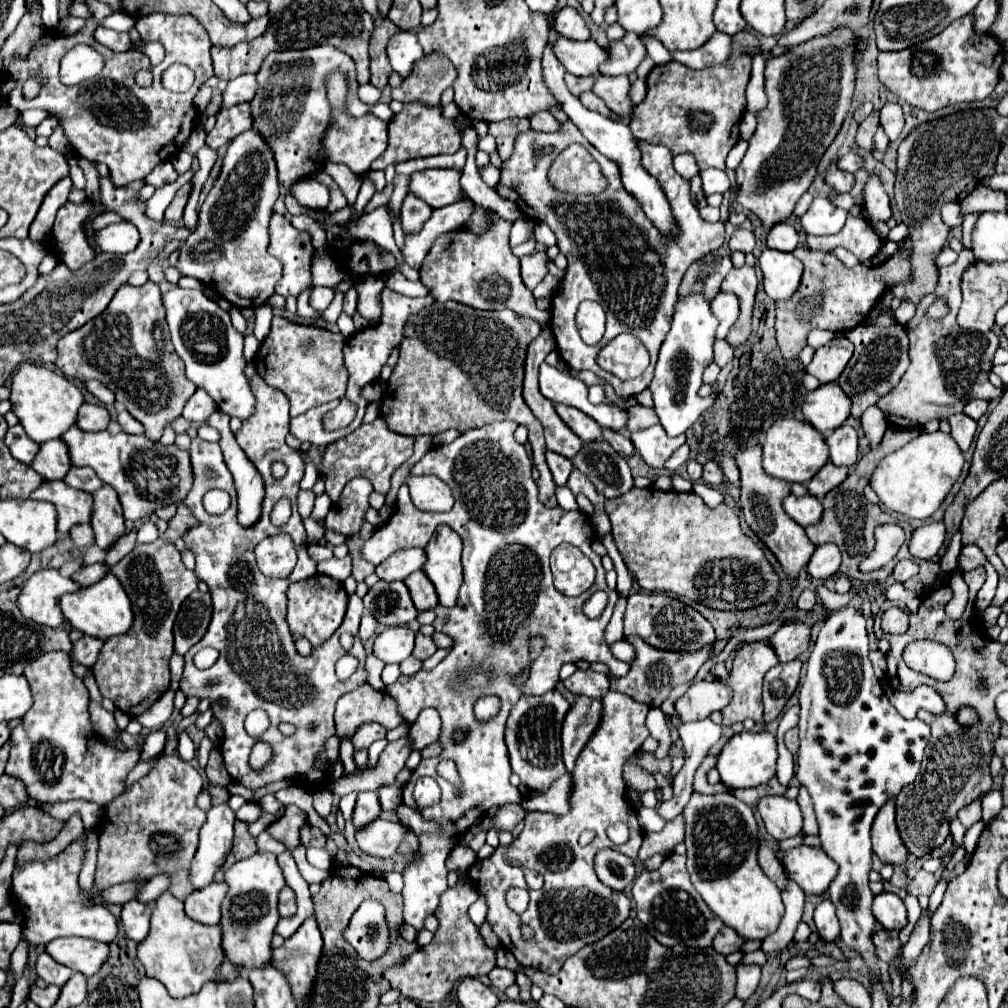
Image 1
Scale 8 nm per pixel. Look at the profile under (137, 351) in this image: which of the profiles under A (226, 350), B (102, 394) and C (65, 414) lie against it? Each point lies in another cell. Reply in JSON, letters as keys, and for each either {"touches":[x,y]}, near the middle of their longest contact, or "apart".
{"A":{"touches":[172,342]},"B":{"touches":[104,385]},"C":{"touches":[70,378]}}

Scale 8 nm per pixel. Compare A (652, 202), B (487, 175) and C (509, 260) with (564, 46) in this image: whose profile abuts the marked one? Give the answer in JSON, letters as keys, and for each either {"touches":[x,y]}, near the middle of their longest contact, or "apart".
{"A":{"touches":[556,57]},"B":"apart","C":"apart"}

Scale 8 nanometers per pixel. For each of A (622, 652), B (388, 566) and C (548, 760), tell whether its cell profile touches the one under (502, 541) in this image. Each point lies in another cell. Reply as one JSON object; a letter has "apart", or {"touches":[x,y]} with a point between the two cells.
{"A":{"touches":[615,657]},"B":{"touches":[400,549]},"C":{"touches":[506,722]}}

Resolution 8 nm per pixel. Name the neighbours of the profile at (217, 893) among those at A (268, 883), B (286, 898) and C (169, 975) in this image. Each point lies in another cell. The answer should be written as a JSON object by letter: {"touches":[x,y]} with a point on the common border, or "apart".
{"A":{"touches":[222,900]},"B":"apart","C":{"touches":[193,919]}}

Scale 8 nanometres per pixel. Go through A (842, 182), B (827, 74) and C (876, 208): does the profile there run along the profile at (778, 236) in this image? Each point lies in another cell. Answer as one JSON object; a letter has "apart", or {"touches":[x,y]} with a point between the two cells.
{"A":"apart","B":{"touches":[776,224]},"C":"apart"}

